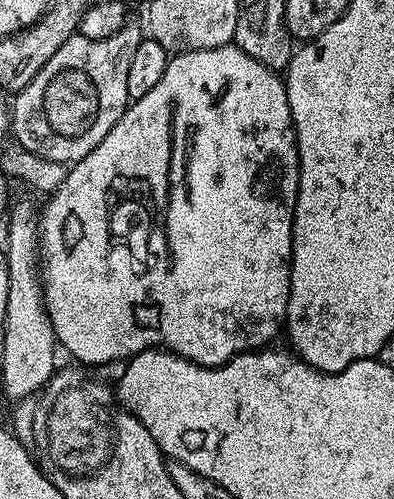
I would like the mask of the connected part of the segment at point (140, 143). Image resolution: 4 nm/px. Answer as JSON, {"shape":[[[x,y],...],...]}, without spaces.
{"shape":[[[234,44],[222,46],[221,48],[213,48],[212,50],[198,50],[197,52],[185,52],[184,54],[174,55],[168,61],[165,68],[165,76],[161,76],[161,81],[152,90],[145,92],[145,96],[134,99],[128,105],[127,111],[121,116],[121,120],[117,120],[117,124],[113,124],[113,128],[109,128],[109,136],[105,136],[105,140],[101,140],[101,144],[97,144],[97,148],[93,148],[93,152],[89,152],[89,156],[85,156],[80,162],[74,163],[68,169],[63,183],[44,201],[47,203],[44,204],[43,210],[41,206],[41,213],[38,215],[38,257],[42,259],[41,281],[43,284],[43,303],[47,306],[47,315],[55,333],[56,343],[62,349],[64,346],[79,361],[76,363],[86,364],[88,367],[103,366],[106,362],[117,361],[118,358],[130,360],[135,354],[140,354],[143,350],[152,348],[166,348],[171,353],[180,354],[182,358],[188,358],[191,362],[195,362],[199,366],[224,366],[224,364],[237,354],[254,352],[266,347],[268,344],[274,343],[271,341],[278,334],[280,337],[281,331],[284,329],[287,321],[287,305],[289,304],[289,296],[291,295],[291,237],[293,236],[295,201],[297,200],[298,191],[299,145],[295,142],[295,125],[291,119],[291,109],[289,108],[284,79],[276,71],[270,70],[265,64],[253,60],[253,56],[241,52],[238,46]]]}

